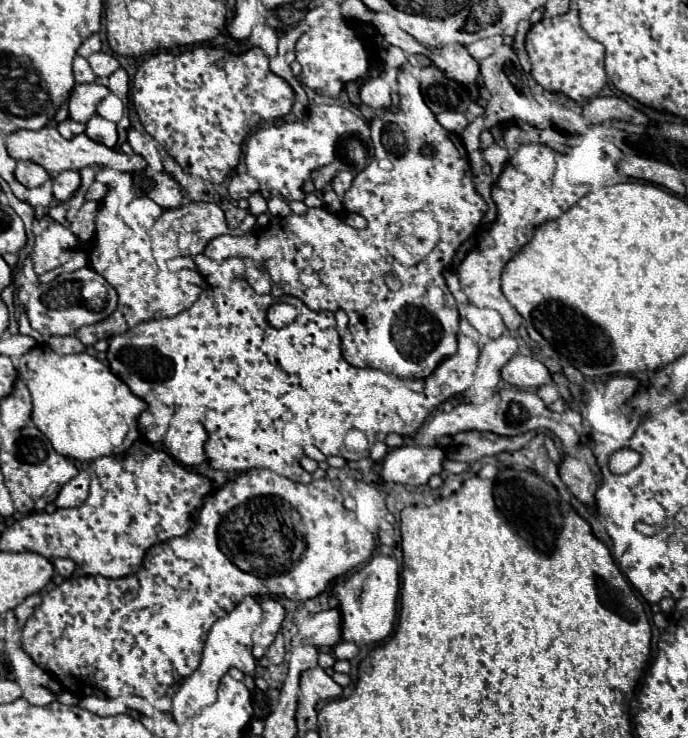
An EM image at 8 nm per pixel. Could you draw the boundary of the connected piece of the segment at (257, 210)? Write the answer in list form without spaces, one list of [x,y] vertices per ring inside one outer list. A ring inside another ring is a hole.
[[[259,192],[249,198],[249,212],[251,212],[251,214],[255,214],[255,216],[257,216],[257,214],[263,214],[265,208],[267,208],[265,198],[263,198]]]

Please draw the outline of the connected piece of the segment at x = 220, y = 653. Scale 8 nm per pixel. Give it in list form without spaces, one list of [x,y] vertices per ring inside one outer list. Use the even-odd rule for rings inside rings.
[[[243,598],[235,608],[233,612],[229,612],[227,616],[219,618],[209,634],[207,634],[207,640],[205,640],[205,648],[203,648],[203,660],[199,664],[199,668],[183,680],[183,684],[179,686],[177,694],[173,696],[173,720],[175,722],[183,722],[185,718],[193,718],[201,708],[209,706],[215,702],[217,698],[217,686],[223,678],[223,674],[228,672],[231,666],[237,666],[237,669],[242,671],[245,675],[254,676],[255,658],[251,654],[251,648],[253,648],[253,640],[251,640],[251,634],[255,630],[255,626],[259,624],[261,620],[261,606],[255,602],[255,598]]]

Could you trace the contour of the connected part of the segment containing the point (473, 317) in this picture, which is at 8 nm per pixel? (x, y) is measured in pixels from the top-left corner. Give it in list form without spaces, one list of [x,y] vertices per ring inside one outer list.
[[[461,304],[459,314],[471,322],[471,326],[489,338],[499,338],[505,332],[503,318],[491,308],[479,308],[475,304]]]

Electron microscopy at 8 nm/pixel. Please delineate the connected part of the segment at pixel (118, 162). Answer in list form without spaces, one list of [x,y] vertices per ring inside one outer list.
[[[43,126],[39,130],[15,130],[9,132],[5,136],[7,140],[7,154],[15,160],[29,160],[39,164],[41,168],[45,168],[49,174],[59,174],[63,170],[81,170],[85,166],[105,166],[105,168],[113,168],[113,170],[139,170],[145,168],[147,162],[143,160],[143,156],[139,154],[123,154],[119,150],[107,148],[105,144],[99,144],[91,138],[87,138],[85,134],[73,136],[71,140],[65,140],[55,126]]]

